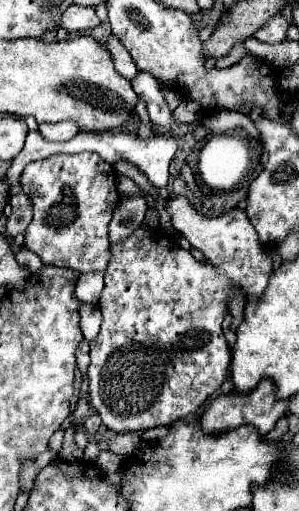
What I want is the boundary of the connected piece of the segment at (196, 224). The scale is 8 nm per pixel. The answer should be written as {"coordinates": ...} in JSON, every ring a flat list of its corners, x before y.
{"coordinates":[[175,197,175,199,169,199,169,213,171,213,171,221,175,225,175,229,179,233,183,233,189,243,195,247,195,249,201,249,201,253,205,255,207,261,197,261,187,249,179,247,177,243,173,243,173,239,165,237,165,234,156,229,145,229,145,227,139,227,129,239,125,239,123,243,117,243,117,245,111,245,113,249,113,261,109,263,107,271,105,271,105,289,101,293,101,299,99,299,99,309,103,313,103,323,101,323,101,331,97,335,97,341,91,343,91,365,89,365,89,403,95,407,95,411,101,415,103,419,103,425,107,429,113,429,115,433,141,433,141,431,147,431,151,427,165,427,165,425,171,425,173,421,177,419,185,419,187,415,195,413,203,401,213,395,221,385,223,381,227,379,227,371,229,371,229,363,231,363,231,353,227,355,227,341,225,341,225,335,221,331,221,321,223,317,227,315,229,311,229,297,231,293,235,295,237,289,243,291,245,299,253,297,253,299,259,299,261,293,265,291,267,287,267,281,273,273,273,261,271,257,265,253,265,249,261,247,259,243,259,237,249,221,249,217,245,215,245,211,241,209,231,209,227,213,221,213,219,217,205,217,201,213,197,213,189,201,185,197]]}

